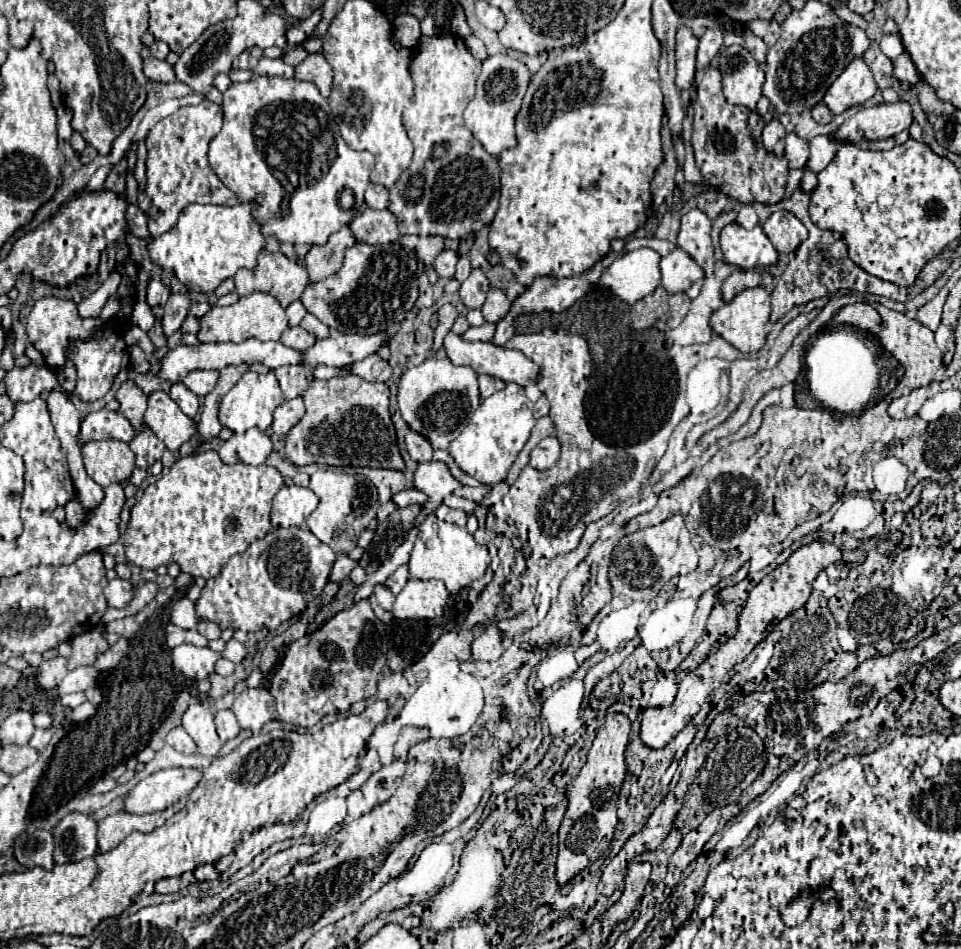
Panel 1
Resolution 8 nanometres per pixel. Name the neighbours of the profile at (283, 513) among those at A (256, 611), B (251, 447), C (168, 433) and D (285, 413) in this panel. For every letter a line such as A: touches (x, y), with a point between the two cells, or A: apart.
A: touches (289, 526)
B: apart
C: apart
D: apart

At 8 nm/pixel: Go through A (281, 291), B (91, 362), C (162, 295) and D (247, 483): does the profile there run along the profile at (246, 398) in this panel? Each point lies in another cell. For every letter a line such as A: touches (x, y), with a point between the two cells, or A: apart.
A: apart
B: apart
C: apart
D: apart

